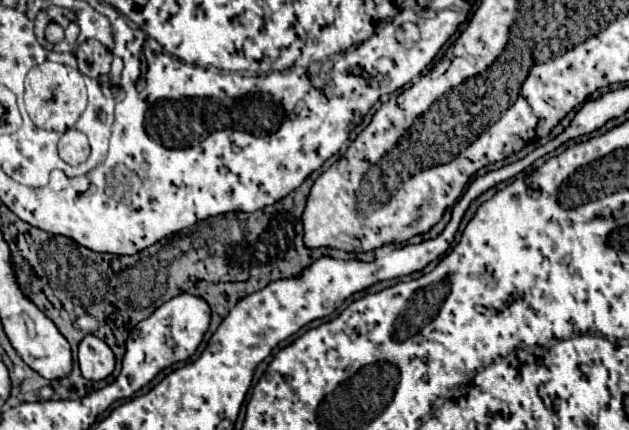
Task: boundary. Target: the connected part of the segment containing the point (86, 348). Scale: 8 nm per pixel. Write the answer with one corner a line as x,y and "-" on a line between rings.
91,334
79,342
77,358
81,374
87,380
103,380
115,370
115,356
111,348

